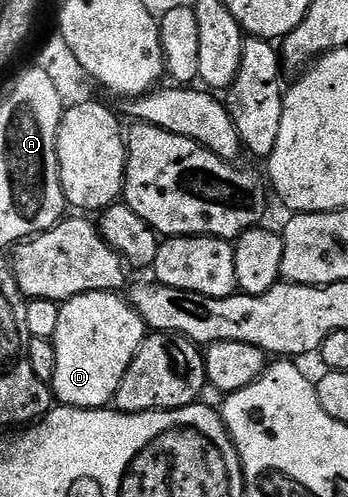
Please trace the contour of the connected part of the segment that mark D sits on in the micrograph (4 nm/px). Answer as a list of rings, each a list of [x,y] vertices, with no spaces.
[[[85,292],[65,301],[60,307],[60,322],[56,322],[54,349],[56,350],[56,374],[52,381],[52,392],[63,405],[72,408],[105,408],[111,403],[148,329],[140,314],[130,305],[129,299],[118,292]]]

